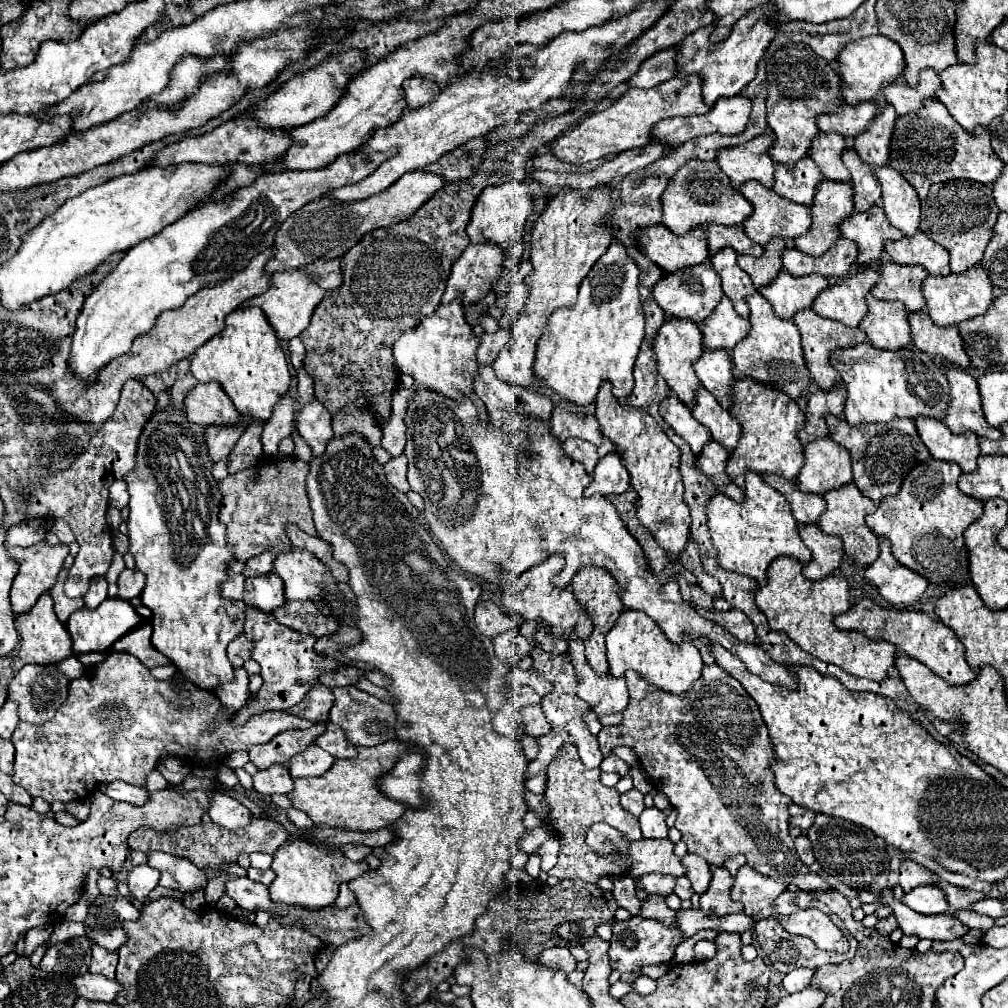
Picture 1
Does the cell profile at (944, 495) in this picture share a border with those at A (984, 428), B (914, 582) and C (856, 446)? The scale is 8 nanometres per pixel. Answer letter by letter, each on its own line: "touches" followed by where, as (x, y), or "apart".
A: apart
B: touches (900, 562)
C: touches (902, 479)

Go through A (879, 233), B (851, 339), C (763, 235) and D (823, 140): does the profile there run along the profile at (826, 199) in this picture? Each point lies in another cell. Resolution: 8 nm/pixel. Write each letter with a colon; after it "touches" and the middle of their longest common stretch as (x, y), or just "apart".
A: touches (843, 220)
B: apart
C: touches (809, 228)
D: touches (836, 180)

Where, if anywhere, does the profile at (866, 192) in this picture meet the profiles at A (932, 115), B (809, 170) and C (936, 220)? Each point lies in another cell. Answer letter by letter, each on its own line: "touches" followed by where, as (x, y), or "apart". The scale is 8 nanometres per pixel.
A: apart
B: apart
C: apart

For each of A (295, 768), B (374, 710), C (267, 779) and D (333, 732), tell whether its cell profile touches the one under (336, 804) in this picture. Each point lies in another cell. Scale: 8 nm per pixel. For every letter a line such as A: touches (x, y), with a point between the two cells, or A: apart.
A: touches (318, 775)
B: touches (377, 744)
C: touches (292, 789)
D: touches (348, 758)

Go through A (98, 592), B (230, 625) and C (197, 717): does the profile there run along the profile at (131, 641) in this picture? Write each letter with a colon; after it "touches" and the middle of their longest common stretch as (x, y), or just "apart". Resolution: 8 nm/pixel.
A: apart
B: touches (154, 646)
C: touches (133, 656)

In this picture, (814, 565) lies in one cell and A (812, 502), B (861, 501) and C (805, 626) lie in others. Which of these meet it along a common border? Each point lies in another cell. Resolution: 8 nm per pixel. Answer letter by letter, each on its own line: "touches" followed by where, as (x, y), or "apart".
A: touches (807, 524)
B: touches (834, 536)
C: touches (814, 579)

